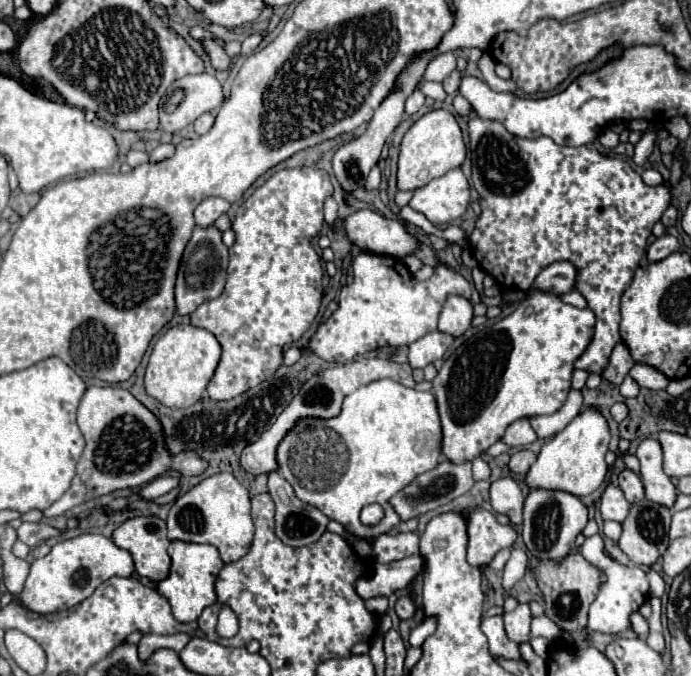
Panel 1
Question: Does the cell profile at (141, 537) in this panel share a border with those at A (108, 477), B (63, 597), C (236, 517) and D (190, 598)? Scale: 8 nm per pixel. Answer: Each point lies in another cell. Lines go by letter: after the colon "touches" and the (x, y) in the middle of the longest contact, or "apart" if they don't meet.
A: apart
B: touches (127, 552)
C: touches (166, 531)
D: touches (170, 564)

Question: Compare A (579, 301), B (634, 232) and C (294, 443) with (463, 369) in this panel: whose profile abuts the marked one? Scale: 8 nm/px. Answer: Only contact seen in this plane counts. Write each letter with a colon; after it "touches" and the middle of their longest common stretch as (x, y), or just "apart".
A: touches (571, 304)
B: touches (591, 337)
C: touches (440, 423)

